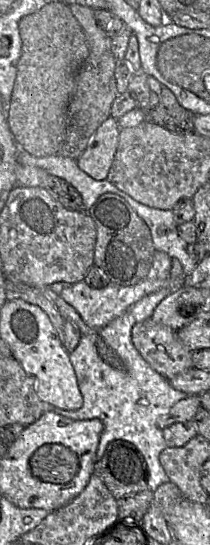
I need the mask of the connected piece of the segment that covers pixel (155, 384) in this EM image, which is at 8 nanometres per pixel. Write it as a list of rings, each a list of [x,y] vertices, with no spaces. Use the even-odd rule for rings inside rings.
[[[165,288],[143,297],[133,304],[123,315],[116,318],[98,331],[99,336],[121,358],[124,367],[120,369],[115,369],[108,365],[98,354],[95,344],[96,338],[98,338],[97,334],[91,334],[88,336],[82,335],[78,347],[69,353],[70,361],[77,377],[78,387],[83,396],[83,404],[81,408],[77,410],[64,410],[50,403],[43,402],[43,411],[52,411],[73,420],[98,418],[103,422],[104,429],[100,435],[96,458],[102,457],[107,445],[113,440],[122,439],[132,442],[141,451],[146,462],[148,468],[147,484],[148,489],[151,491],[155,491],[161,484],[169,481],[167,474],[159,462],[159,455],[167,447],[167,445],[163,438],[162,430],[157,426],[157,419],[161,415],[168,413],[174,404],[186,398],[188,394],[175,389],[169,383],[168,379],[153,369],[149,363],[144,360],[132,342],[131,331],[136,323],[150,318],[158,304],[172,293],[171,289]]]

